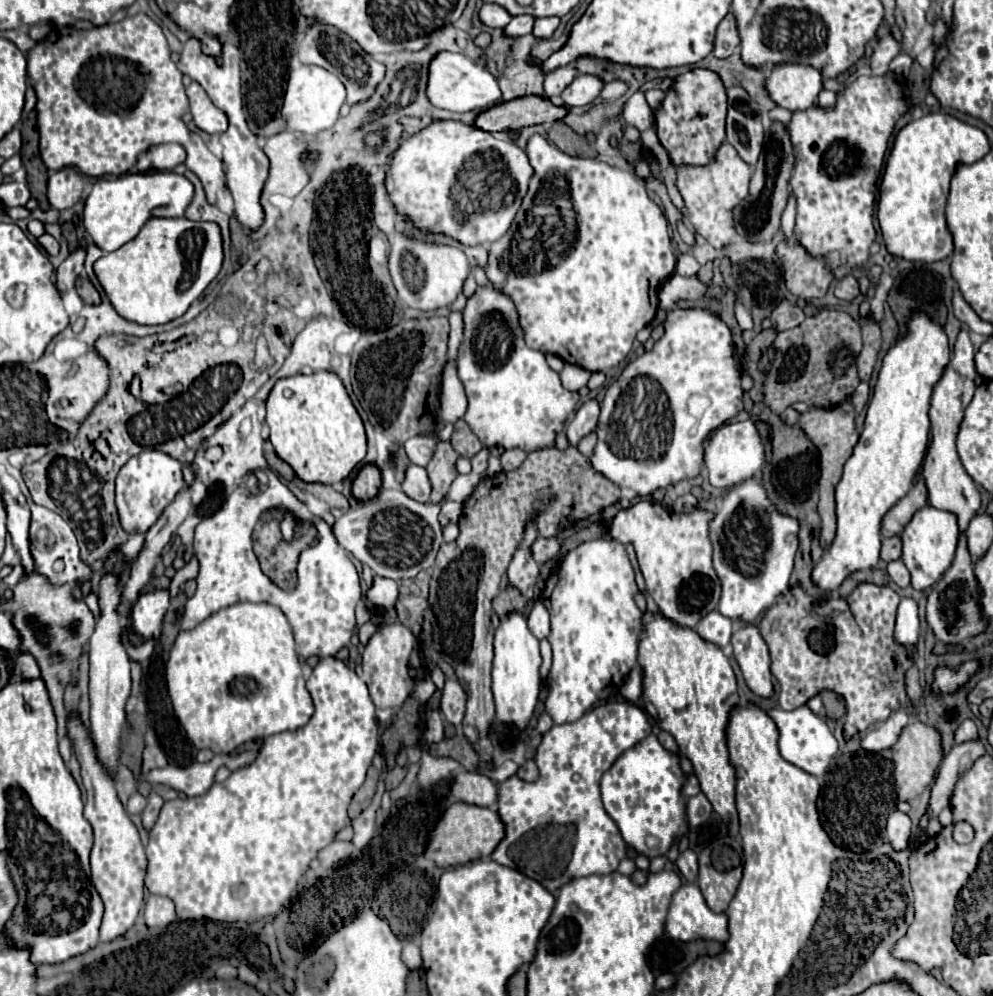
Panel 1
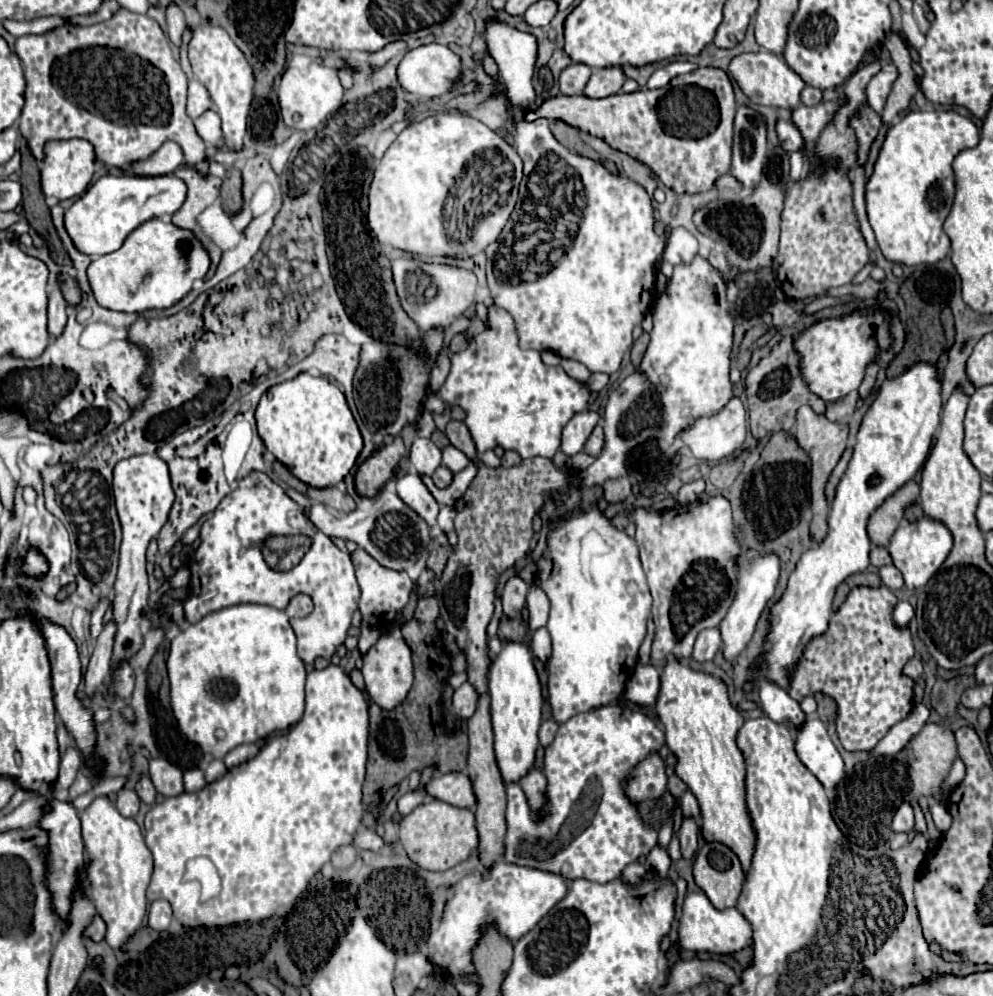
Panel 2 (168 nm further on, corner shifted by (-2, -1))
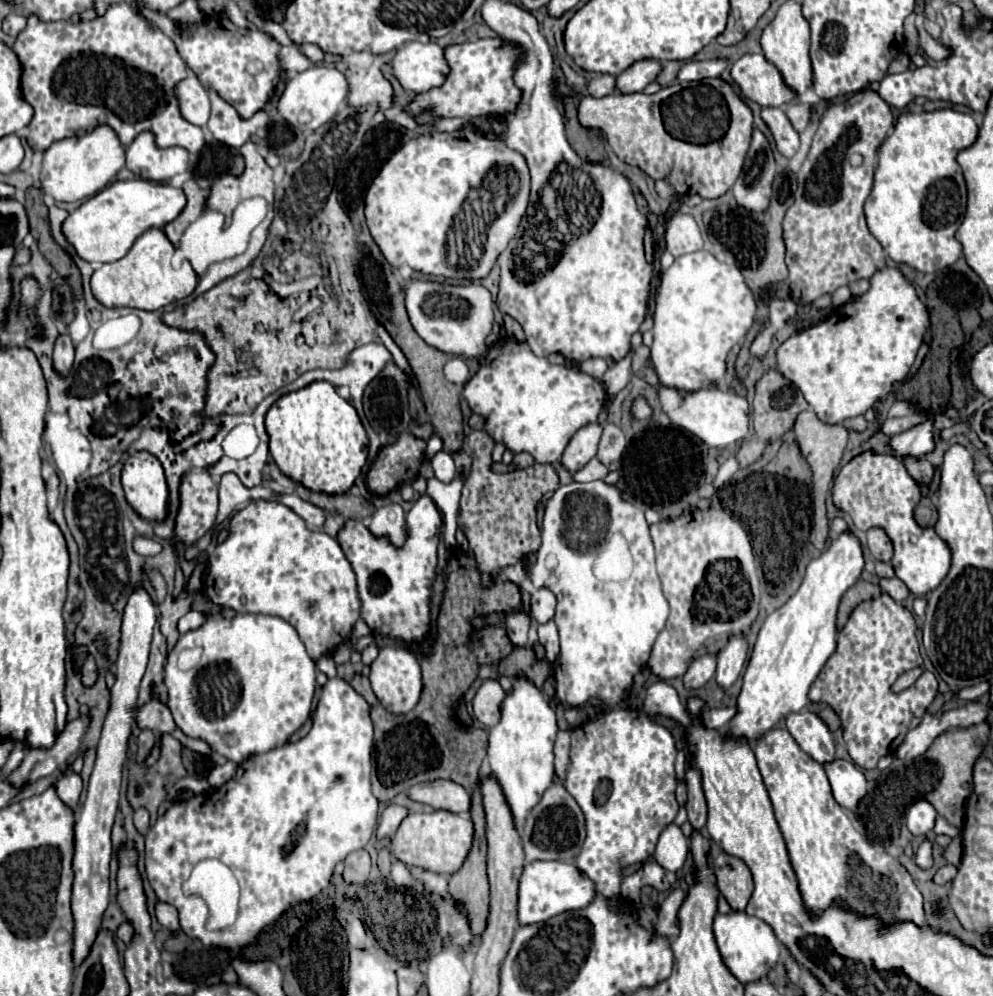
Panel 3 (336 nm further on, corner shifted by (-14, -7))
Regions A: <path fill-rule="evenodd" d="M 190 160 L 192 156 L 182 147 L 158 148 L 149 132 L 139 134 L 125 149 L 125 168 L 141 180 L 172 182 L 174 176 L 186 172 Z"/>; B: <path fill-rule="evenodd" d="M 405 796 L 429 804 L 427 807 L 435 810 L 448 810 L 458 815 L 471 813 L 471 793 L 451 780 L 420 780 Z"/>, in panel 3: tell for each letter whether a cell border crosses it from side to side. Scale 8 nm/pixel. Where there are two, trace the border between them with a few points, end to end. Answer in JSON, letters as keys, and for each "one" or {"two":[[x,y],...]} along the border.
{"A":"one","B":"one"}

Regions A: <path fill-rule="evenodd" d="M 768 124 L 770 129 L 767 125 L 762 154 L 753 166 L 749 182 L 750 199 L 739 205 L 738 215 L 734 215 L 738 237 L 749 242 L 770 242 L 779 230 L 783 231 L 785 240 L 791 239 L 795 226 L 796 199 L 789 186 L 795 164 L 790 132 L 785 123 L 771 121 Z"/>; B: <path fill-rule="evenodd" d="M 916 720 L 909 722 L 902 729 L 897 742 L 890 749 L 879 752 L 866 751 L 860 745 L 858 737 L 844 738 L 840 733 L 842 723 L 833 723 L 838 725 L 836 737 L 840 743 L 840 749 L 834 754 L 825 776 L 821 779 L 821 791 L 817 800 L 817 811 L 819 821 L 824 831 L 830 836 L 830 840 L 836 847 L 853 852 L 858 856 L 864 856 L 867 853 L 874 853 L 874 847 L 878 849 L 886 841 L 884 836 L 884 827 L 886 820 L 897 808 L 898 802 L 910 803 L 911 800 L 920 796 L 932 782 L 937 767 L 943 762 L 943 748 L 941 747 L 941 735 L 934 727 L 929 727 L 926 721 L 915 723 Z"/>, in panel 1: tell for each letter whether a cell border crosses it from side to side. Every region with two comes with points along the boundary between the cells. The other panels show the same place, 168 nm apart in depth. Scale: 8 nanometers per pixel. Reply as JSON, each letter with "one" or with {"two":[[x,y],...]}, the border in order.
{"A":{"two":[[791,193],[780,215],[781,229]]},"B":"one"}

